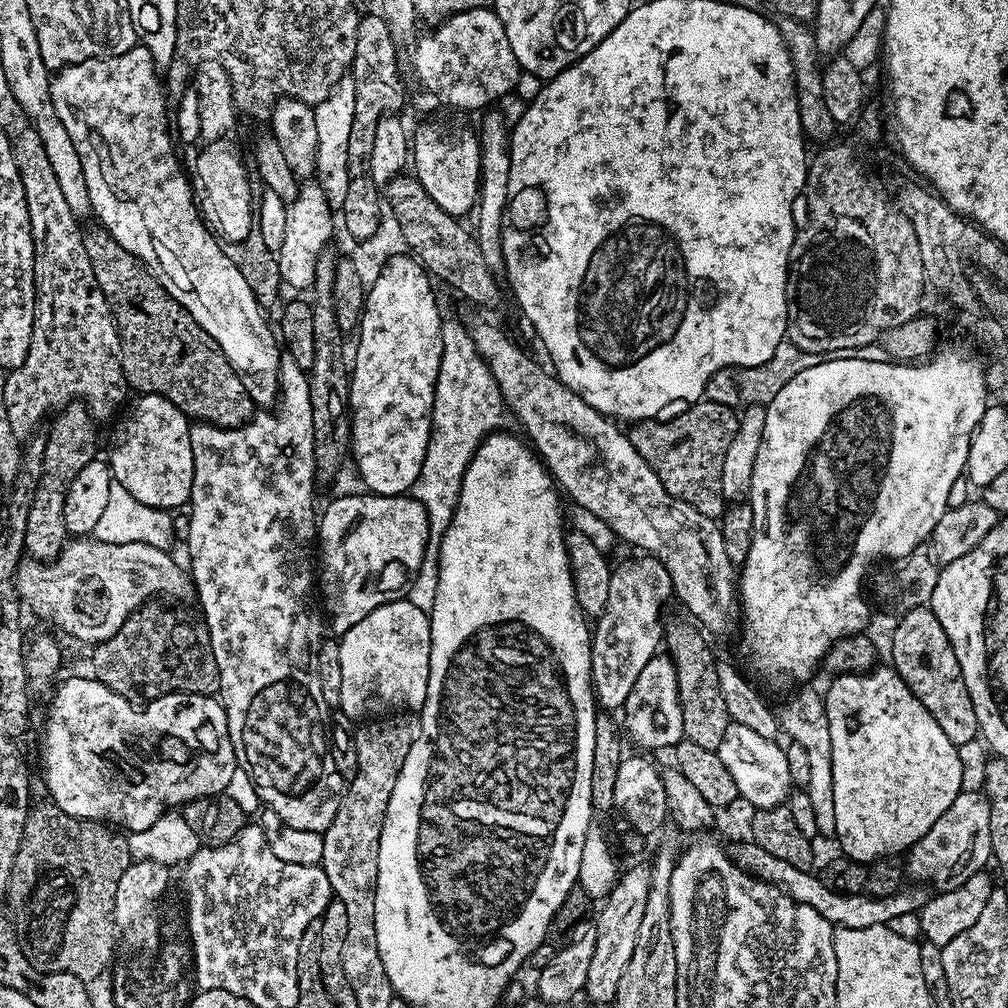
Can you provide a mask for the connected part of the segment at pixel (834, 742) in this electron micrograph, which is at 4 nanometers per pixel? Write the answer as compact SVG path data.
M891 666L873 667L866 672L852 672L831 681L822 699L830 726L832 751L832 782L834 784L835 839L840 839L839 851L851 860L867 866L874 860L907 853L924 837L926 830L946 814L950 802L961 792L962 764L959 750L942 734L930 710L918 702L910 686Z

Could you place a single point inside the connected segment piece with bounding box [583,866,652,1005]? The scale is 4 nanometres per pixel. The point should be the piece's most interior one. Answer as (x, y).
(621, 911)

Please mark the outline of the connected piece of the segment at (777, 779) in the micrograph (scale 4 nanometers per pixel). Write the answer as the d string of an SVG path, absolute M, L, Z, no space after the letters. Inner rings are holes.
M729 723L726 735L719 746L722 763L730 770L730 778L734 778L734 786L740 791L739 799L753 804L753 809L778 808L787 801L793 783L787 766L787 754L776 740L762 738L762 734L749 730L747 726Z

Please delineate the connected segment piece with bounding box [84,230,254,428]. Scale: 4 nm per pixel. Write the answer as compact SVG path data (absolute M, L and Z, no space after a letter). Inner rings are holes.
M97 230L88 232L84 238L86 254L94 270L94 278L112 307L112 316L116 319L116 328L120 331L120 361L129 389L137 393L152 393L169 399L189 421L213 424L216 428L241 428L254 415L254 405L250 394L244 391L238 374L230 366L226 354L194 322L194 318L160 284L159 279L140 260L130 254L109 232Z

